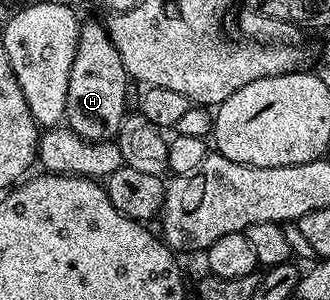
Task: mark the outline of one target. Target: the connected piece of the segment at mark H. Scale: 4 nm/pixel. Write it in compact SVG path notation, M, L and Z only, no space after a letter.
M83 24L78 30L78 51L68 81L68 103L64 121L72 132L84 139L113 142L122 121L128 116L128 78L116 47L99 26L98 29L94 25Z

